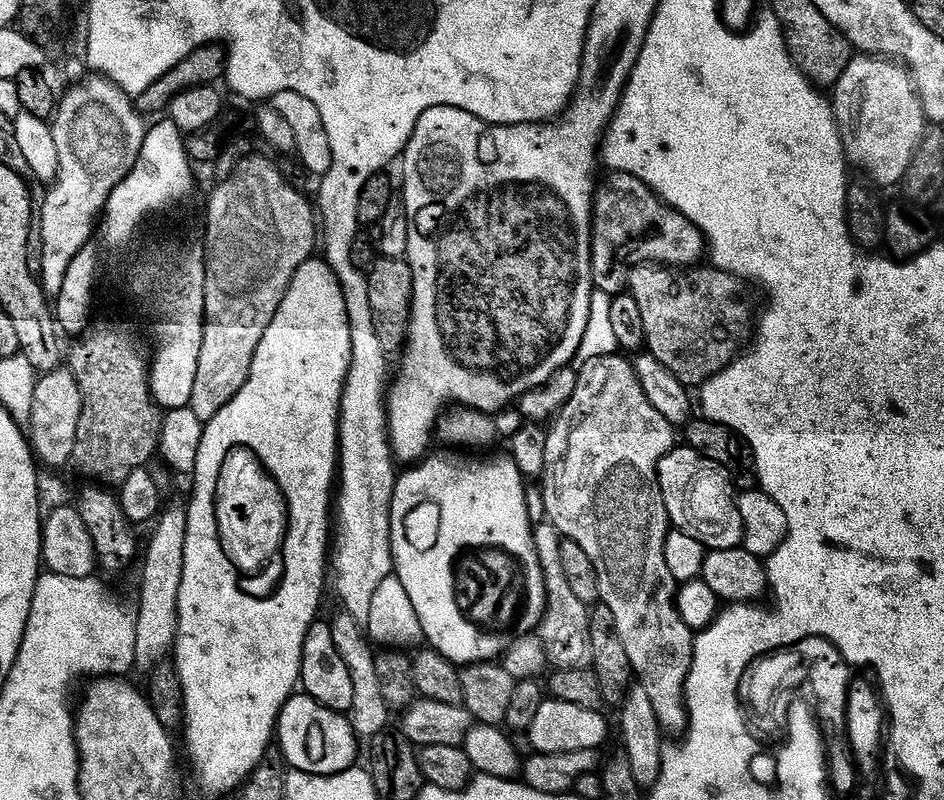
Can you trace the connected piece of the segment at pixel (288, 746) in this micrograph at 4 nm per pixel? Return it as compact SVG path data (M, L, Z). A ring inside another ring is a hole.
M294 692L280 708L277 716L276 740L277 742L279 740L287 760L295 771L315 775L336 775L339 772L349 771L357 763L359 739L350 718L343 711L325 707L303 692ZM312 727L318 732L320 754L296 754L295 742L299 738L308 739Z

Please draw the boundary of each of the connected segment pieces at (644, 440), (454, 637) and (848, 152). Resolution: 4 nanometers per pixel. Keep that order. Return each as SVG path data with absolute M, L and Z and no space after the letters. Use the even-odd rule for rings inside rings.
M613 354L611 356L593 356L583 361L584 365L579 366L576 373L577 384L574 386L573 393L578 398L584 398L582 404L590 402L590 412L582 410L586 414L586 420L582 420L582 424L572 432L570 438L570 448L568 448L568 456L566 456L566 464L564 464L564 476L558 484L558 494L554 496L543 496L542 506L546 515L547 523L554 525L560 531L561 537L568 537L574 542L582 546L586 555L593 563L594 570L597 572L597 590L599 592L599 601L610 606L611 613L614 614L614 626L617 627L618 637L622 640L622 646L625 647L626 657L629 659L629 669L634 678L635 683L640 685L650 698L650 705L653 707L657 722L665 733L676 732L676 734L683 733L686 727L686 709L684 706L684 679L688 676L690 671L690 662L692 661L692 641L694 639L693 629L688 628L686 622L679 616L679 611L676 608L675 594L677 592L678 581L672 577L670 570L666 570L666 554L664 553L664 543L670 531L670 521L668 519L668 511L664 505L662 498L662 490L656 481L656 467L660 459L667 454L674 446L672 440L672 432L674 426L670 421L662 416L650 404L650 399L646 398L642 386L639 384L639 378L635 374L633 365L628 360L624 361L620 354ZM586 440L590 442L590 460L596 466L586 466Z
M444 450L437 456L428 454L419 462L413 463L405 472L401 471L396 477L396 485L392 491L390 502L390 542L392 543L392 567L402 586L405 587L407 597L417 614L418 622L421 624L423 639L427 647L435 651L445 660L452 661L457 666L466 664L478 664L481 662L492 662L504 652L506 639L500 633L500 620L512 620L513 633L531 633L537 627L544 613L546 602L546 586L542 566L538 562L538 554L534 550L534 538L532 530L533 521L528 521L528 504L524 501L525 477L521 476L518 466L512 460L511 455L484 456L488 454L465 454L460 450Z
M856 54L846 70L837 78L830 92L832 112L840 128L840 141L844 143L845 157L853 165L868 171L869 181L892 184L903 181L904 172L910 166L910 158L924 136L926 117L920 105L920 95L912 82L912 74L905 65L879 54Z

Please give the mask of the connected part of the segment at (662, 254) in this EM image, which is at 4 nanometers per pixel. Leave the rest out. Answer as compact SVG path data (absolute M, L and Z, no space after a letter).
M609 171L608 177L601 179L594 188L592 201L592 249L590 266L592 282L599 291L605 294L619 293L622 288L622 268L620 260L628 262L651 262L665 266L692 266L700 255L706 252L706 237L700 228L690 222L676 208L664 203L654 189L636 177L635 172Z

